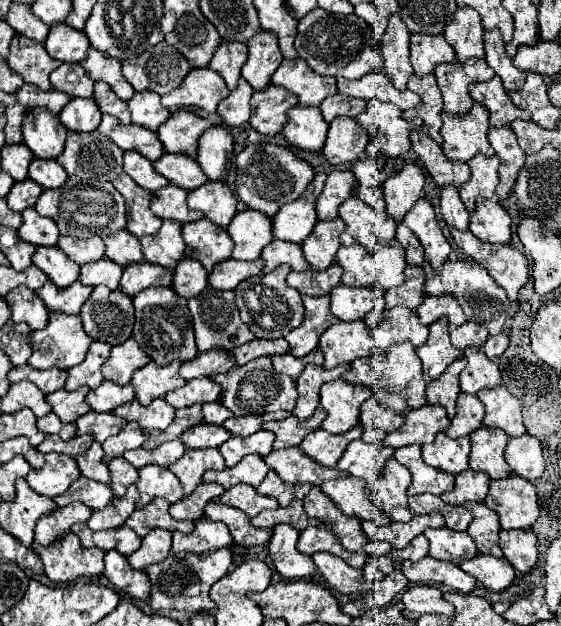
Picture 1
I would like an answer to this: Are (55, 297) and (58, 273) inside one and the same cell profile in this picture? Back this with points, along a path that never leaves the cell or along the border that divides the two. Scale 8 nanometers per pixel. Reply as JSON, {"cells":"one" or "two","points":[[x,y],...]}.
{"cells":"two","points":[[47,279],[50,279],[51,283],[54,283],[55,287],[58,288],[66,288],[66,286],[78,281]]}

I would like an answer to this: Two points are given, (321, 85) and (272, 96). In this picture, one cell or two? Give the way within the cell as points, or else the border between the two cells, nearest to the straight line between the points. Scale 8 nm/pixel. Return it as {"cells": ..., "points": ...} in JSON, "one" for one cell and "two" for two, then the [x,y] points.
{"cells":"two","points":[[271,83],[274,86],[285,88],[288,92],[292,92],[298,99],[298,105]]}

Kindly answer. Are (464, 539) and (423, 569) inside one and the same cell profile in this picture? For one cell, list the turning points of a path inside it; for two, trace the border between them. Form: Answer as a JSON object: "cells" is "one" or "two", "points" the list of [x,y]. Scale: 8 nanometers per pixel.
{"cells":"two","points":[[428,555],[432,558],[435,558],[436,560],[448,561],[460,565]]}

